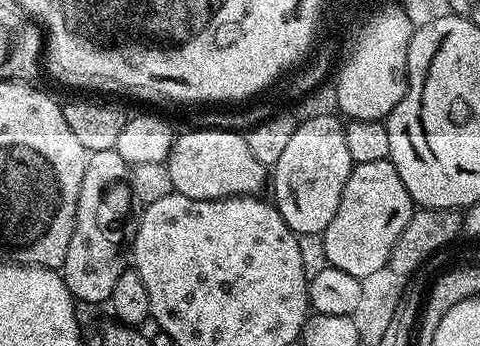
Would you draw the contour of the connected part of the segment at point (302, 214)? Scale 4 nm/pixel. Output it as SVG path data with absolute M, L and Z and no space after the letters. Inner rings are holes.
M336 114L333 115L313 115L305 120L302 118L295 133L291 133L291 142L285 146L279 161L271 169L272 202L283 221L287 221L296 235L321 235L327 225L331 225L331 217L335 217L335 209L339 209L339 199L343 197L343 185L347 185L347 177L355 166L351 152L347 149L345 123Z

